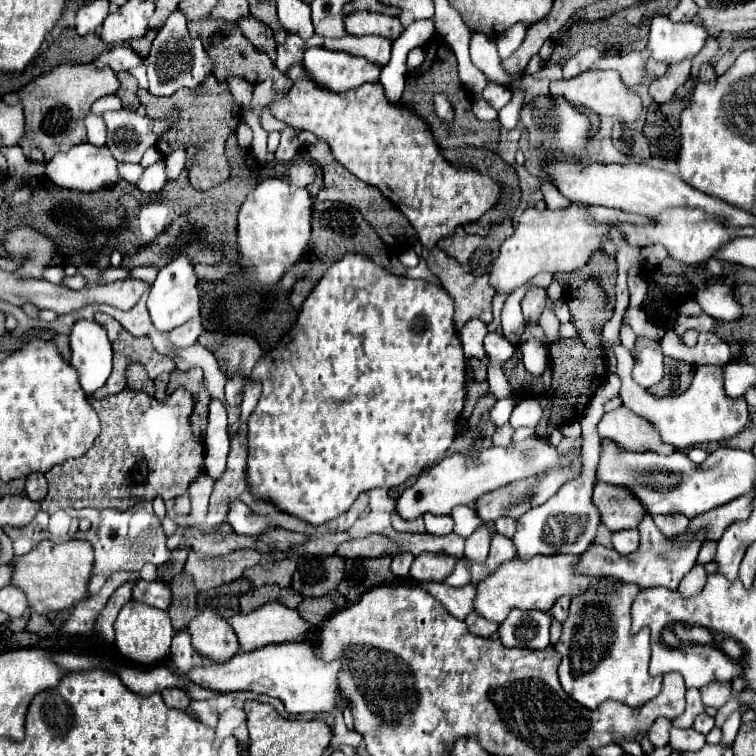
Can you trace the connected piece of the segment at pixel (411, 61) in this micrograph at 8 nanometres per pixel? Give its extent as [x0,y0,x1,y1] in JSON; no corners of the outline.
[407,47,425,71]

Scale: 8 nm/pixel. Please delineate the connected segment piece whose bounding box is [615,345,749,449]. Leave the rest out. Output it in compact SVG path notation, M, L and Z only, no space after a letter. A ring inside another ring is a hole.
M619 345L615 355L617 355L615 375L621 379L621 385L623 385L621 387L621 397L623 397L625 407L631 409L635 415L643 417L645 421L649 421L659 431L663 443L669 443L675 449L689 449L689 447L695 447L699 443L731 439L745 429L745 425L749 421L747 401L745 401L745 397L731 399L731 397L725 395L721 367L701 365L695 371L693 383L681 395L655 397L633 381L633 377L631 377L631 371L633 371L631 353L623 345Z

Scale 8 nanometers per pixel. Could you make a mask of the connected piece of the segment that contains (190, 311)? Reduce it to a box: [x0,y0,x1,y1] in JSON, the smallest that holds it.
[147,257,201,331]

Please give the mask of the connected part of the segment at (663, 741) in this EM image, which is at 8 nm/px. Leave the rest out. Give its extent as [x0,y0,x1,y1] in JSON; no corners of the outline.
[649,717,673,747]

